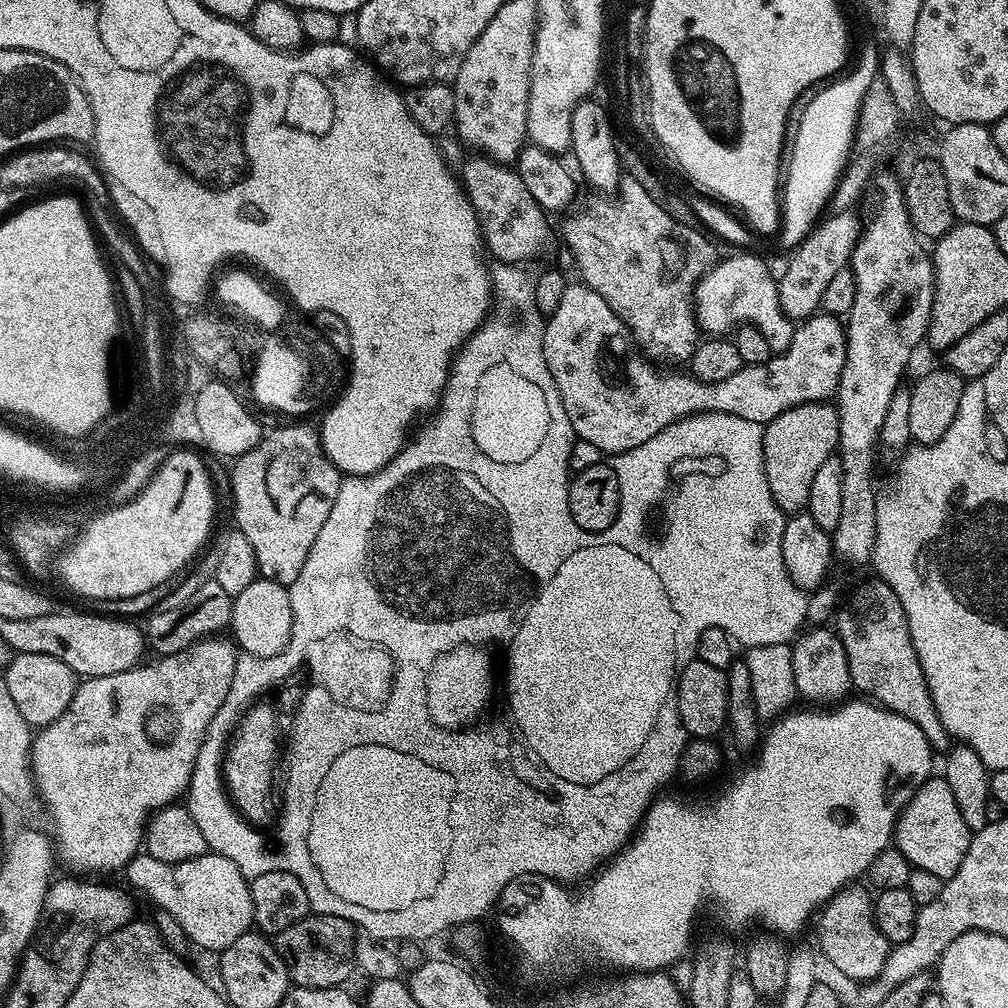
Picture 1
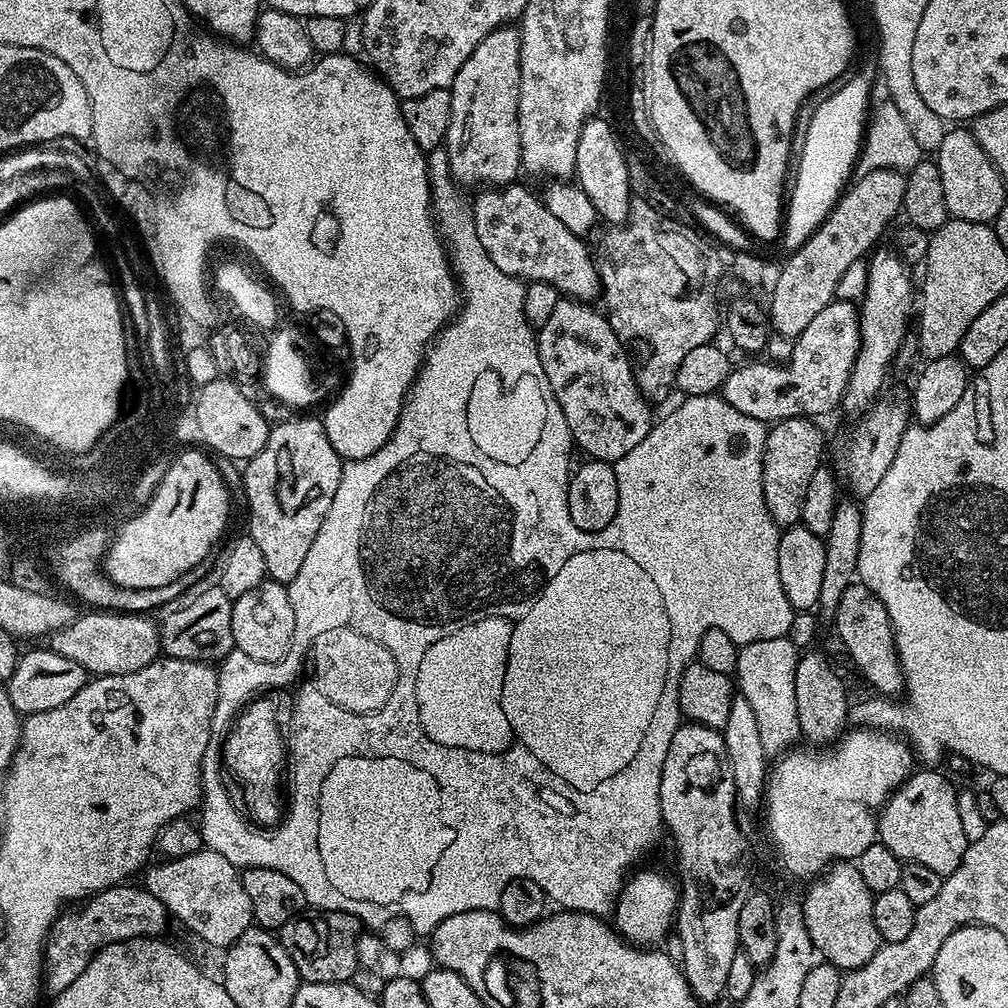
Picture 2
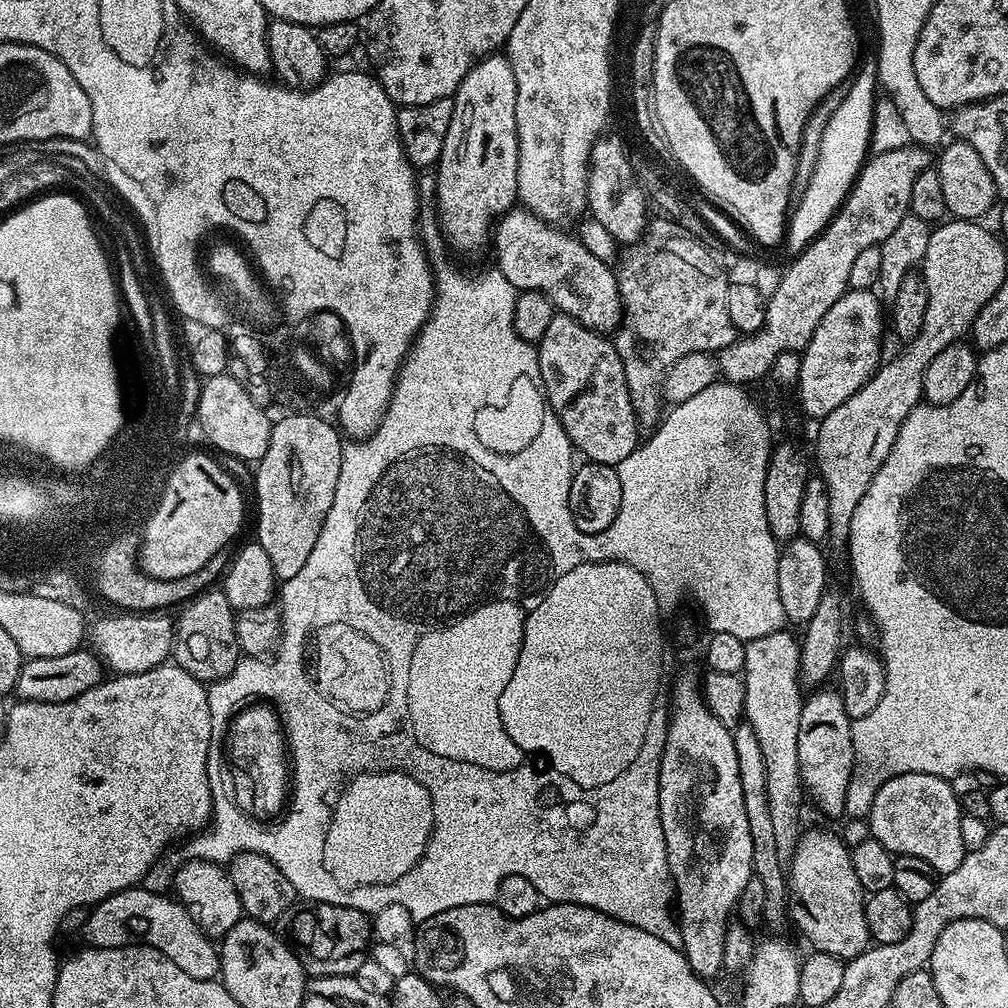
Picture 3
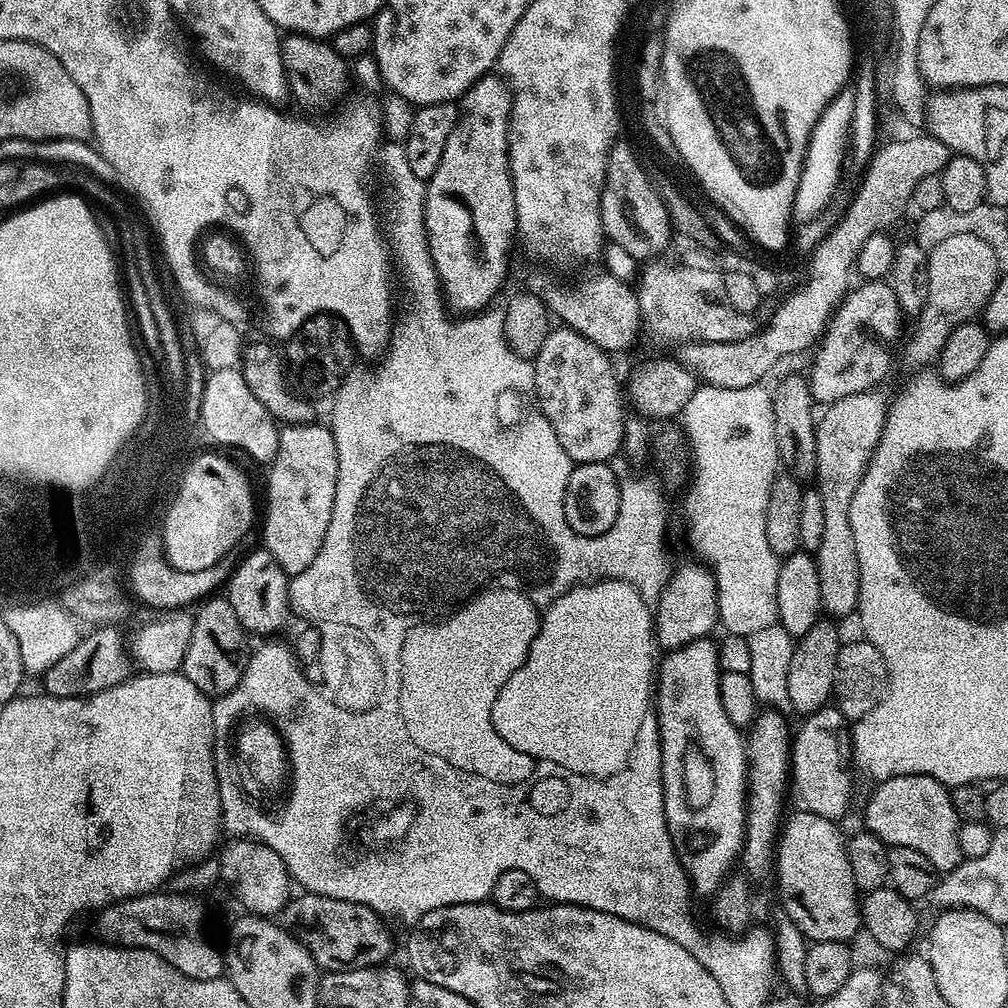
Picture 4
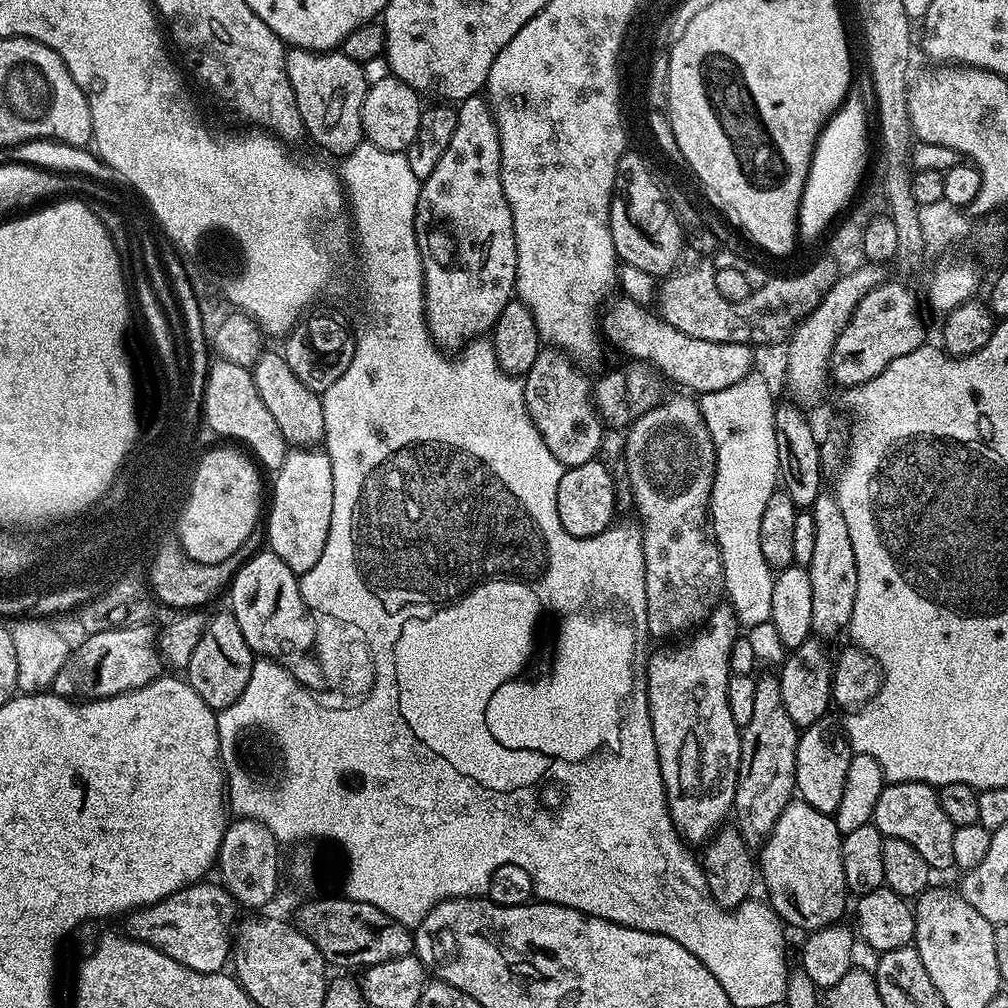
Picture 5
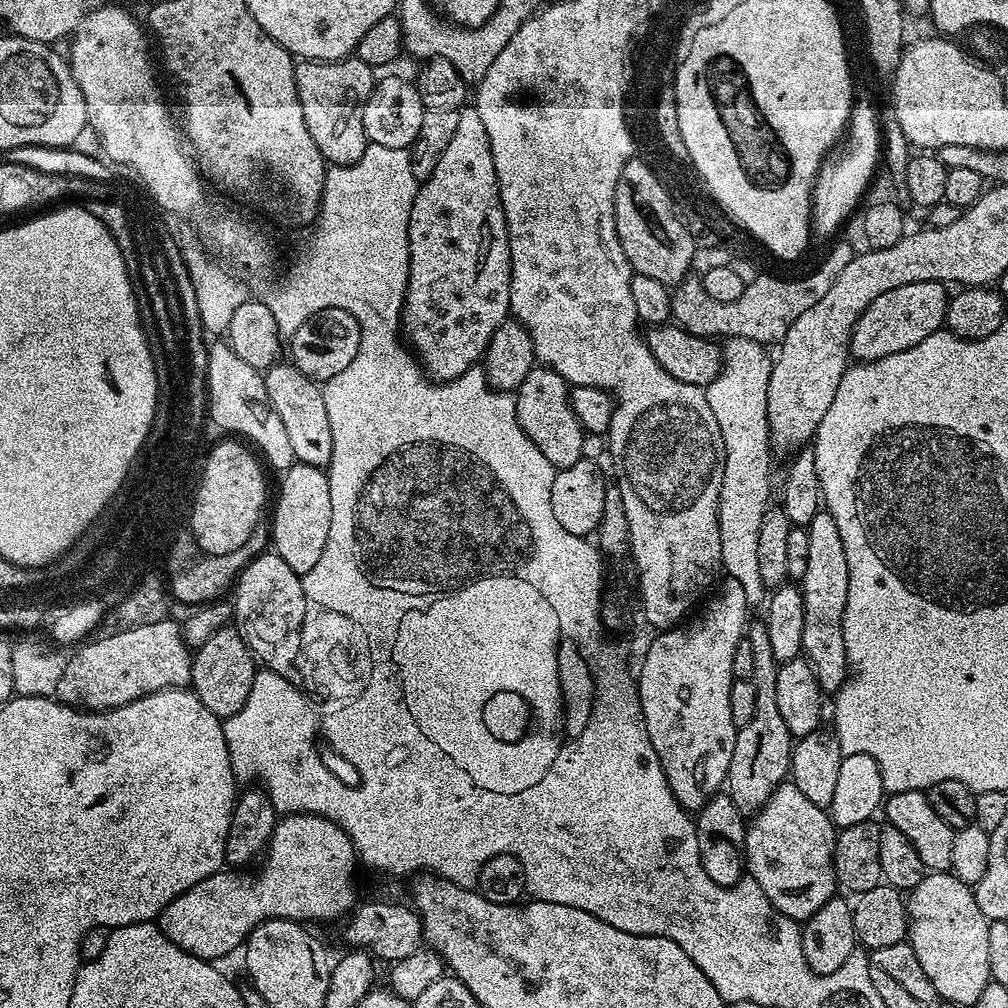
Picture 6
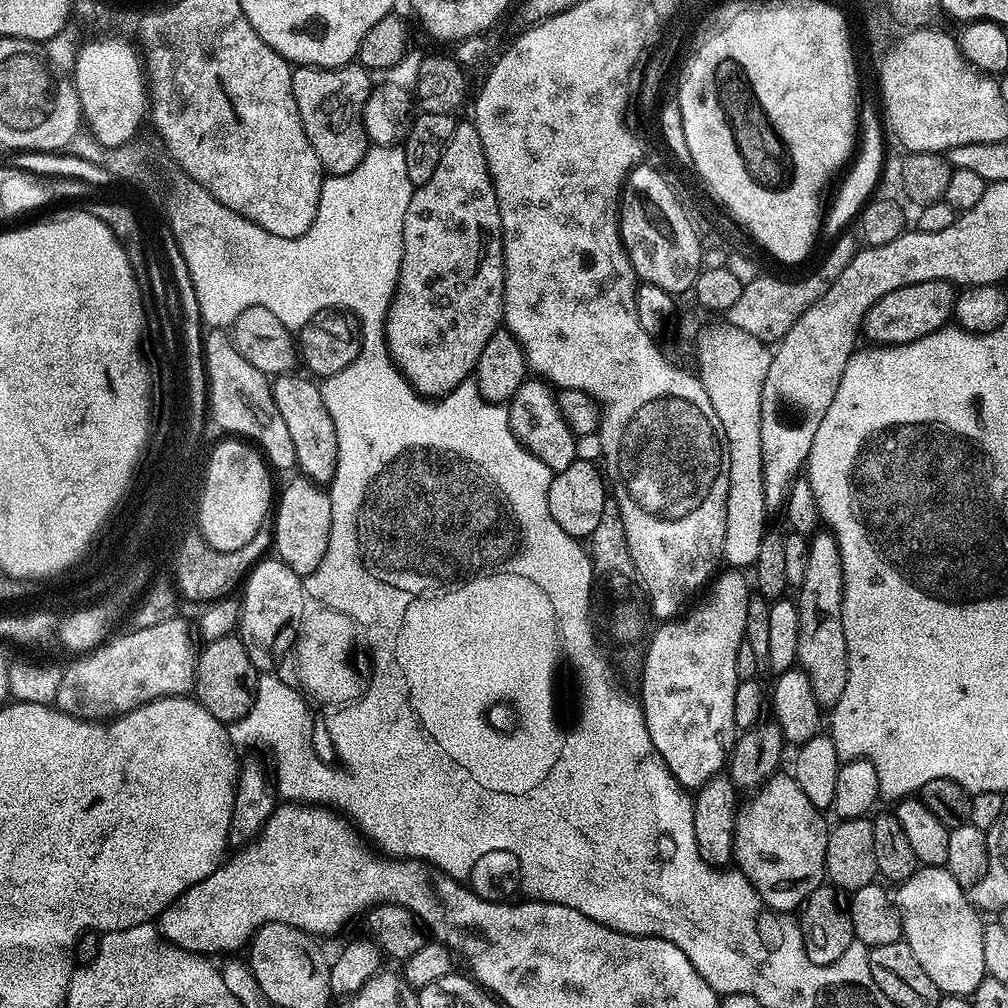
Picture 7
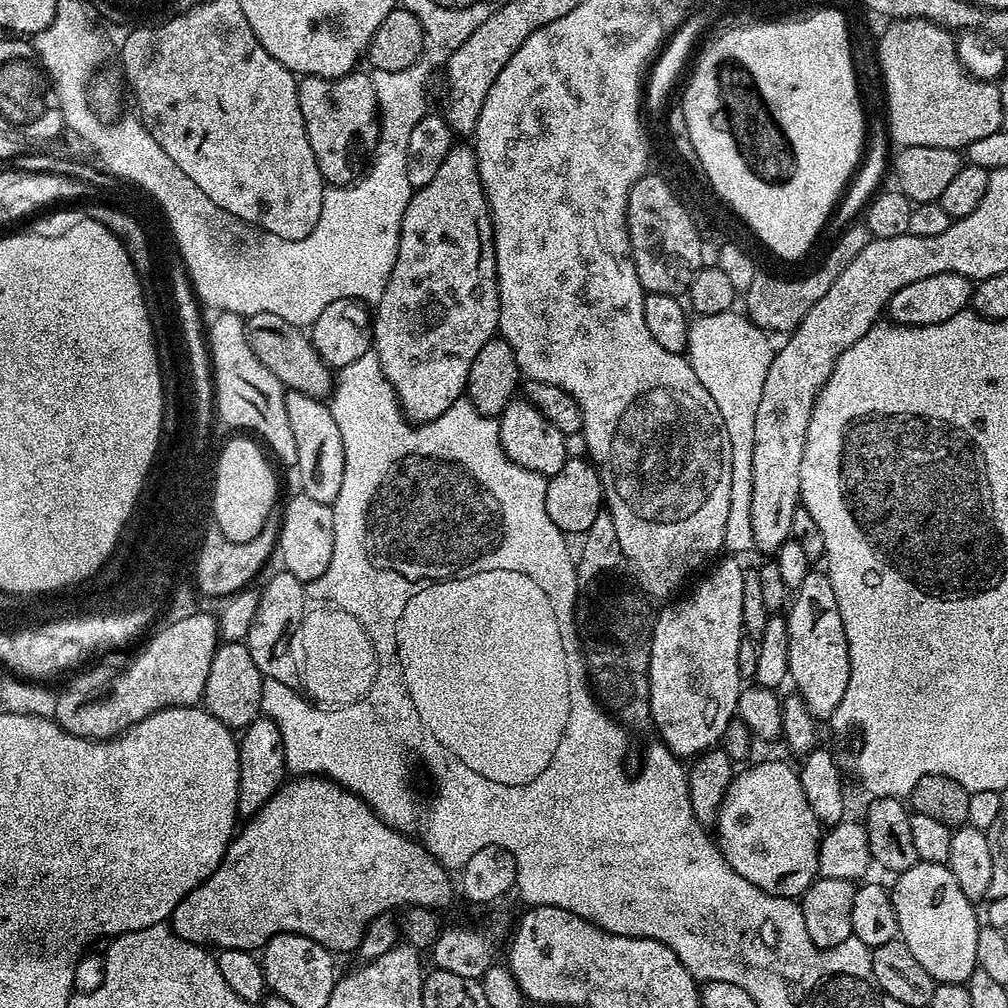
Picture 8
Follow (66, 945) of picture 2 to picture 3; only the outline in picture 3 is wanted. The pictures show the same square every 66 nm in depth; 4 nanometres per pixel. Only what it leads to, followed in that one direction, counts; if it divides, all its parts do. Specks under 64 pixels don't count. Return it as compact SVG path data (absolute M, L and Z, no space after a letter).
M145 886L127 888L118 894L110 894L102 903L87 913L84 936L93 948L121 948L133 938L137 944L145 944L170 958L174 966L186 970L190 978L215 980L220 971L220 953L217 945L200 928L180 900L151 892Z

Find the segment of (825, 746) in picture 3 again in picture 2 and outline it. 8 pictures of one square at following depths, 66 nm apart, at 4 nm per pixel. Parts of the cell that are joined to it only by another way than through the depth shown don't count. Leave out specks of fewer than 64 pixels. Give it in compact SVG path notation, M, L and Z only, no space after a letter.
M808 650L799 657L797 662L797 676L794 678L794 695L797 698L797 722L799 724L799 735L805 741L811 742L816 746L827 746L840 739L845 731L844 723L848 720L848 712L850 716L850 704L848 708L848 688L844 685L842 677L836 673L834 665L828 661L828 656L824 652L814 652Z

